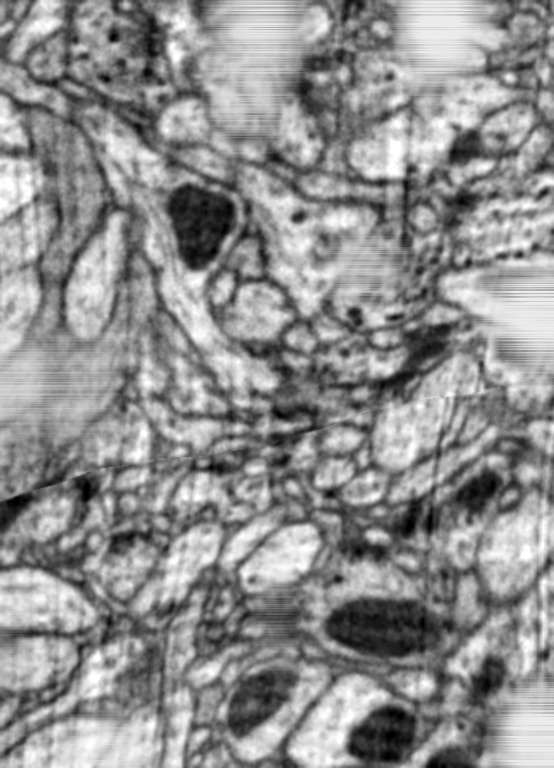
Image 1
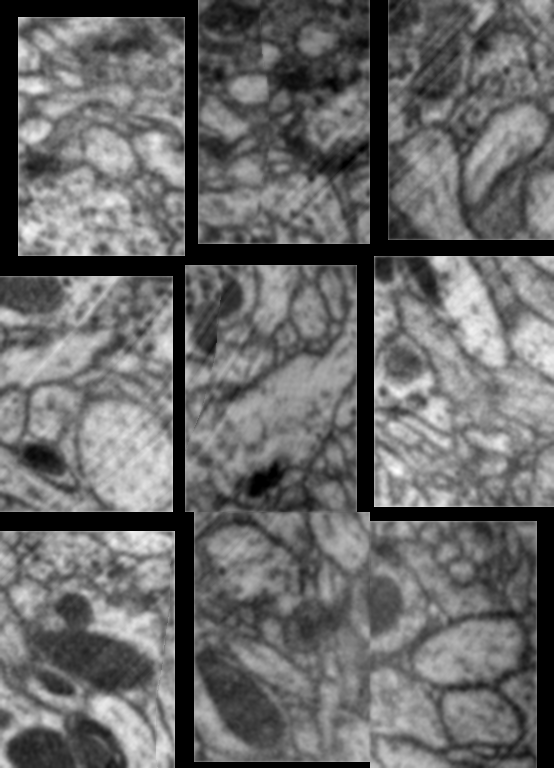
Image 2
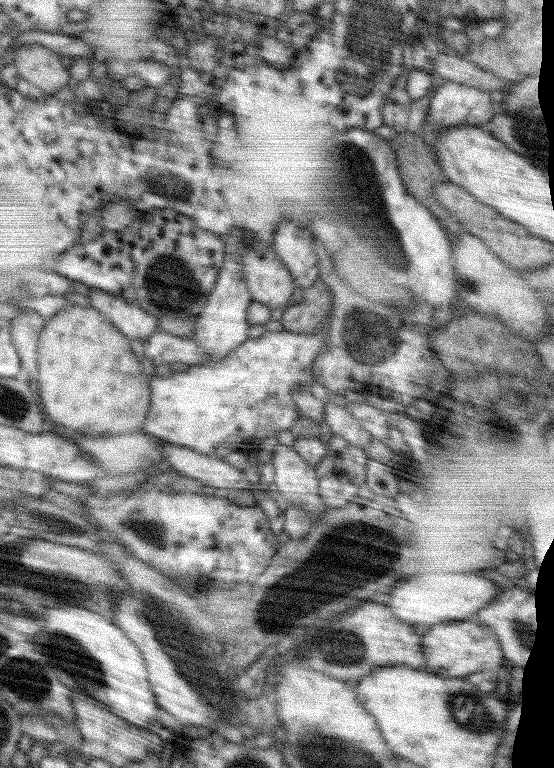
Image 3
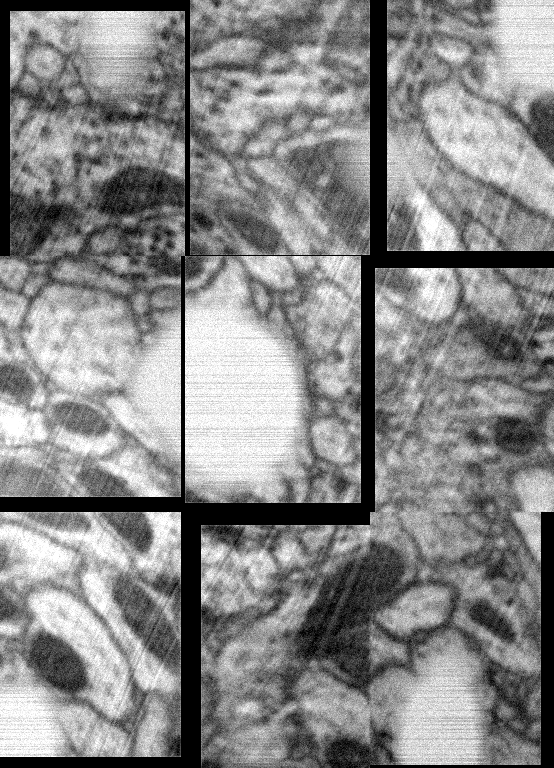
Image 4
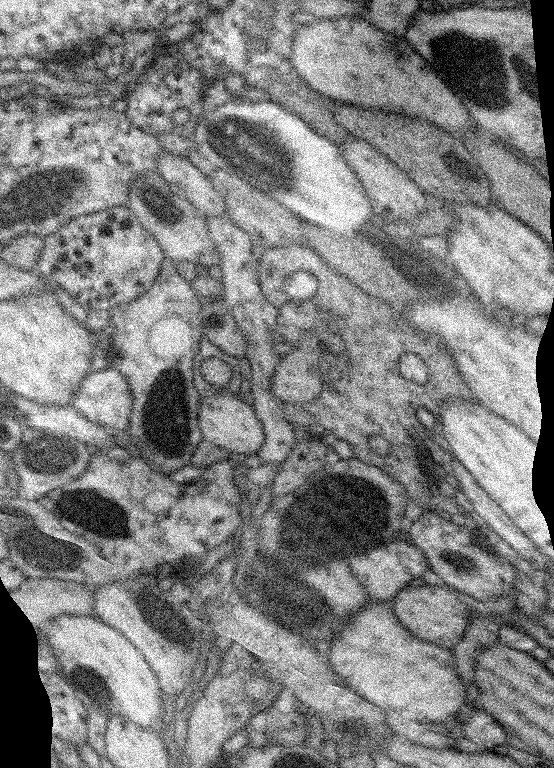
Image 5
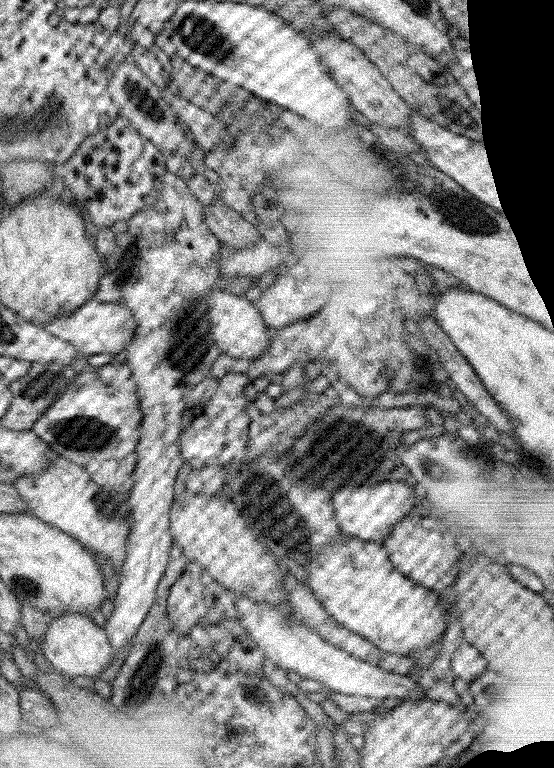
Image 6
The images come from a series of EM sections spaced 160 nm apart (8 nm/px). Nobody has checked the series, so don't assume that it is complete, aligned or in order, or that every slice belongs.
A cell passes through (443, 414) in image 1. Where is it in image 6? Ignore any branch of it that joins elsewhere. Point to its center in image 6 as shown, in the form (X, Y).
(38, 265)

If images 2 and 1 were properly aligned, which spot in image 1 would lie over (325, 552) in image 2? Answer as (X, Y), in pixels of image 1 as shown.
(217, 550)

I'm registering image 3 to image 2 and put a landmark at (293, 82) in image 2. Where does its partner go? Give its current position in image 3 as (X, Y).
(243, 70)

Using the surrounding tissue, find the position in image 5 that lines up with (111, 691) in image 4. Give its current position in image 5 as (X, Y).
(156, 716)

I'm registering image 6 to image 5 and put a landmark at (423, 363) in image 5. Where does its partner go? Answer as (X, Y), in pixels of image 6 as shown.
(434, 275)

